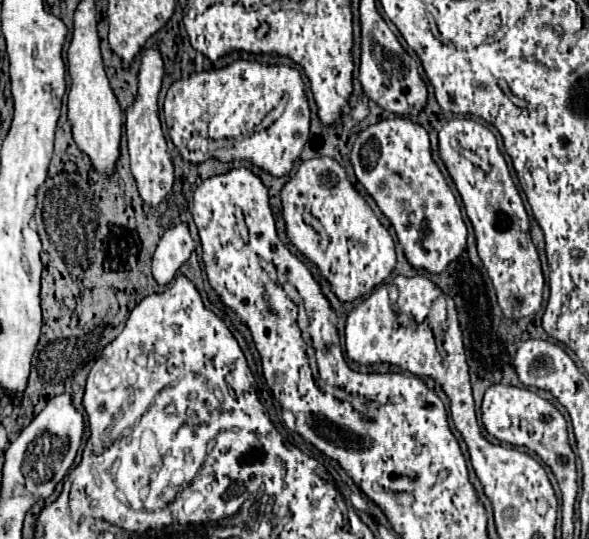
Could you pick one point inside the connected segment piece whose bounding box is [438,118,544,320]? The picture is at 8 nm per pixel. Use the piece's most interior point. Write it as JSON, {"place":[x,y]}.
{"place":[470,151]}

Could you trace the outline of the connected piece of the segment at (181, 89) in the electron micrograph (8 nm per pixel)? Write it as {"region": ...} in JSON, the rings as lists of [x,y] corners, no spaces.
{"region":[[[238,58],[222,68],[192,72],[190,76],[176,80],[166,92],[164,114],[168,134],[184,160],[204,162],[210,156],[224,162],[250,160],[252,164],[268,170],[272,176],[284,176],[290,172],[294,160],[308,142],[312,116],[306,86],[298,70],[284,64],[262,64],[244,58]]]}

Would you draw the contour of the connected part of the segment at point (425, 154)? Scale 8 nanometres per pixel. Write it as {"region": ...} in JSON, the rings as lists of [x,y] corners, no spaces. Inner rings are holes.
{"region":[[[406,116],[384,118],[358,134],[350,160],[356,178],[394,226],[414,268],[438,274],[458,258],[466,246],[468,230],[456,196],[432,158],[429,135],[422,124]]]}

